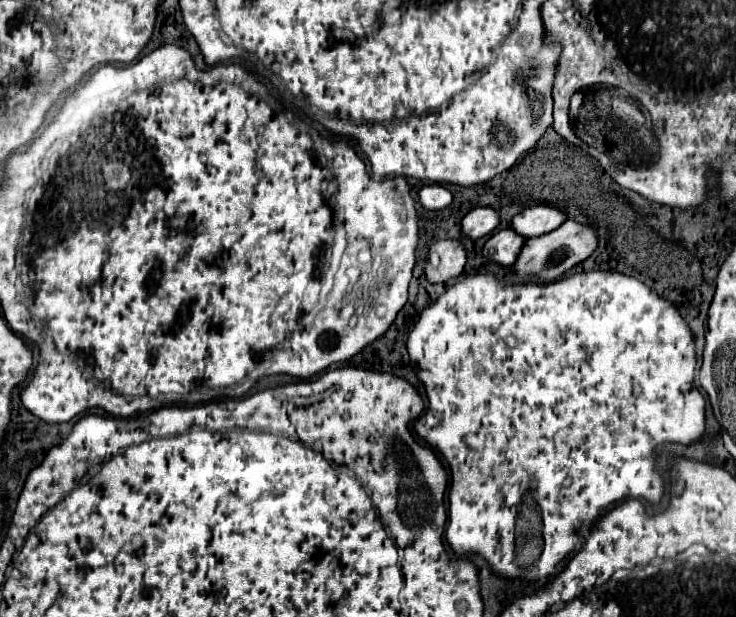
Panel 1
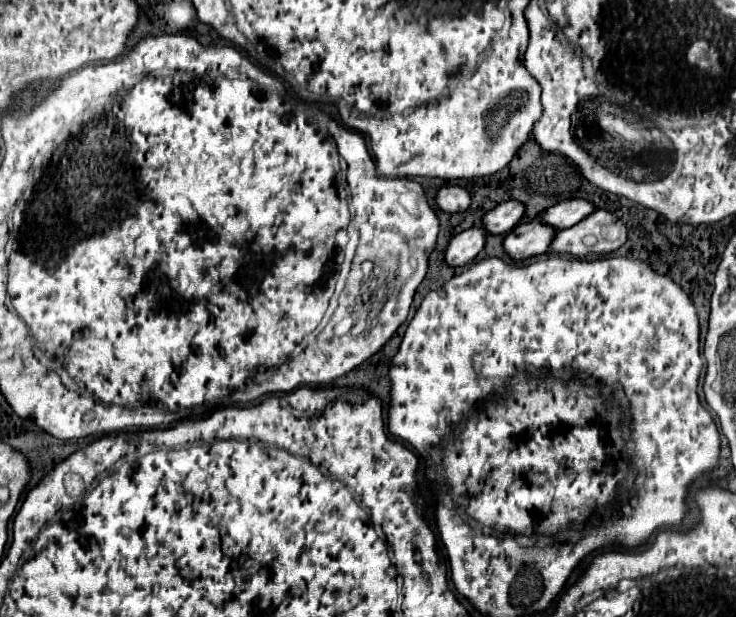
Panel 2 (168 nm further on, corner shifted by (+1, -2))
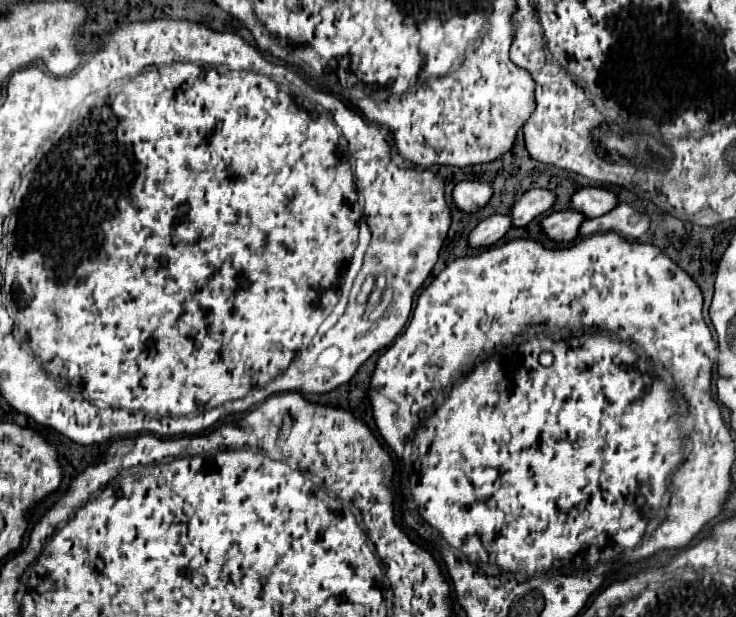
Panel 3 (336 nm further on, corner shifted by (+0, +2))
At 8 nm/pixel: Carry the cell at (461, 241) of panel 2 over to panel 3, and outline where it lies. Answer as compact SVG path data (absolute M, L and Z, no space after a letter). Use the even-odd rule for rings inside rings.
M492 215L474 227L474 231L470 233L470 245L490 247L498 243L510 231L510 227L512 227L510 215Z

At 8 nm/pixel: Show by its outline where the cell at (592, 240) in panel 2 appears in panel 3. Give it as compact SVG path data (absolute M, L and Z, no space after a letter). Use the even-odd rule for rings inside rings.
M620 203L614 211L610 211L610 215L602 215L582 223L580 237L614 231L626 239L638 239L648 231L648 227L650 227L650 217L646 213L640 213L626 203Z

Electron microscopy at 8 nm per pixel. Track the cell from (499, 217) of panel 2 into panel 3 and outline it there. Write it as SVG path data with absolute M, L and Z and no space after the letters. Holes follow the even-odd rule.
M530 189L526 191L512 207L512 223L514 227L526 227L538 215L552 209L556 203L556 195L548 189Z

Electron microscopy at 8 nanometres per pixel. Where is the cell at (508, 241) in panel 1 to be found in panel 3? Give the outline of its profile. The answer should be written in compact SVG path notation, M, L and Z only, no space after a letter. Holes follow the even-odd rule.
M558 211L544 217L542 229L552 241L574 241L584 221L586 215L582 215L580 211Z

